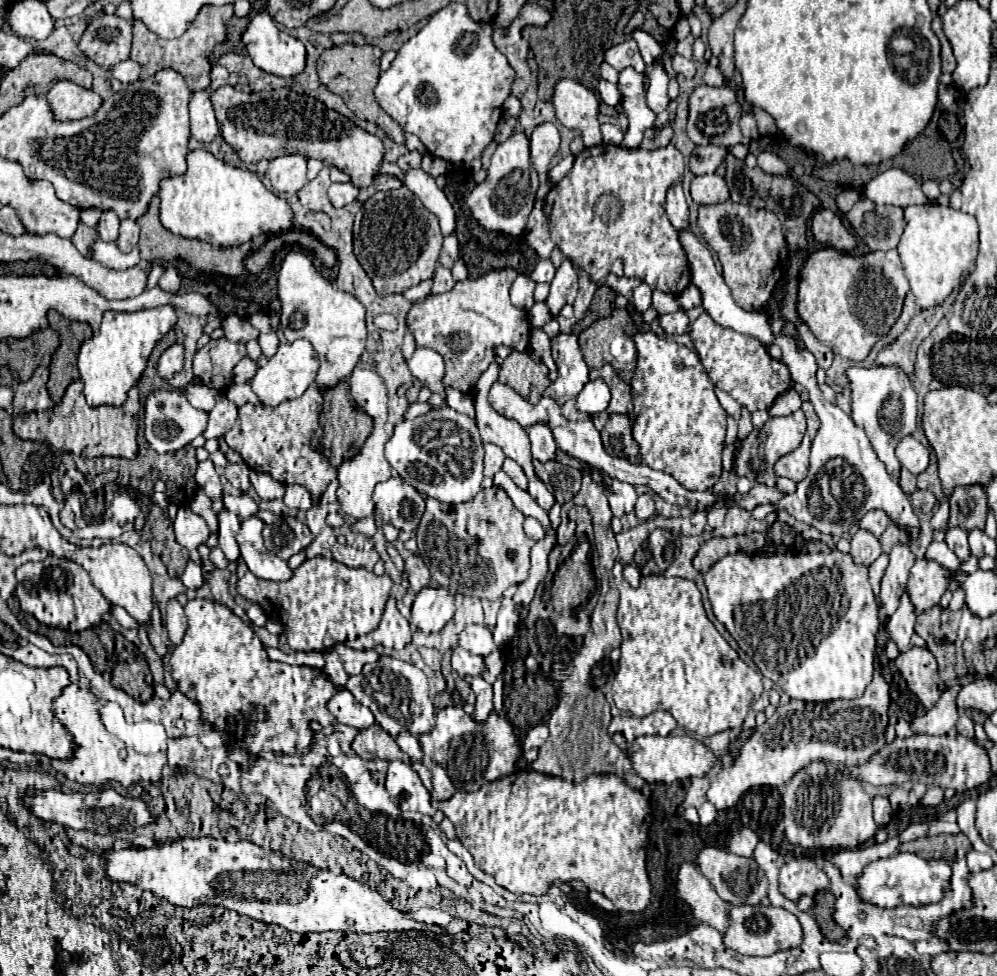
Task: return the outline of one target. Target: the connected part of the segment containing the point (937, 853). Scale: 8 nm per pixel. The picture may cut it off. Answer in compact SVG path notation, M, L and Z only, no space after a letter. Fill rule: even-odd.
M940 834L936 838L918 838L918 840L912 840L908 844L900 844L898 850L900 852L912 852L920 858L942 858L946 862L954 862L956 858L964 858L968 854L968 850L972 848L970 840L964 836L964 834L956 834L956 836L950 836L950 834Z

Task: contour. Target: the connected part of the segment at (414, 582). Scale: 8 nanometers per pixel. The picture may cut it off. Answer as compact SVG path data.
M412 554L406 558L406 572L408 572L408 580L410 580L410 586L414 588L414 592L420 592L420 588L426 588L428 584L432 584L432 576L430 576L424 560L420 560L418 554Z

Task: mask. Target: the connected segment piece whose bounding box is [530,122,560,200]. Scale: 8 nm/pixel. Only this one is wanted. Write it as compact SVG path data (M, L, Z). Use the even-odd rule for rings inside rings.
M548 122L540 124L530 136L532 166L534 166L534 170L538 172L538 178L540 178L540 188L538 188L538 194L536 194L538 200L542 200L550 190L546 174L548 174L550 160L558 152L558 146L560 146L560 134L558 134L558 128L554 124L548 124Z

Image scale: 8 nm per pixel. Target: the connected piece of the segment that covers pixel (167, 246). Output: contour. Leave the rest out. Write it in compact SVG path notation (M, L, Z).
M158 196L152 198L150 202L150 208L144 216L140 216L136 222L140 226L140 242L138 242L138 248L140 248L140 256L142 260L146 262L154 262L154 260L174 260L174 258L182 258L186 260L190 266L202 270L202 272L216 272L216 274L224 274L224 276L230 276L230 278L236 278L242 274L244 270L244 258L250 254L250 244L242 244L242 246L234 246L234 248L214 248L212 244L206 244L206 242L200 242L200 240L188 240L188 238L182 238L182 236L174 236L172 232L168 232L162 224L160 224L160 218L158 218L158 212L160 210L160 200Z

